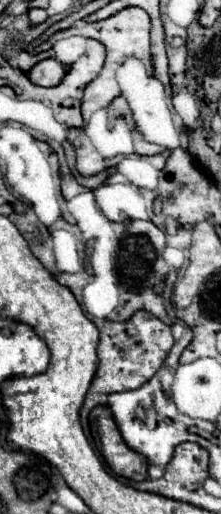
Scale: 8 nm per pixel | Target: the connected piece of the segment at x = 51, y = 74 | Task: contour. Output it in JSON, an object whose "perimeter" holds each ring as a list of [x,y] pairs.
{"perimeter":[[[44,59],[28,71],[30,81],[40,87],[56,87],[64,75],[66,71],[58,59]]]}

